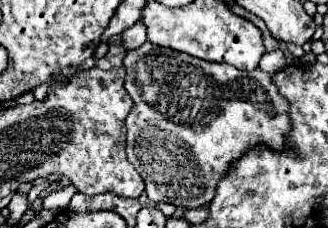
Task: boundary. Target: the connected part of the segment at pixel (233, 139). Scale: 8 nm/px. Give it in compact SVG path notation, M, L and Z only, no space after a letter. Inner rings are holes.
M149 41L143 43L143 47L139 49L131 49L125 53L123 59L125 65L125 91L129 93L129 97L133 99L133 109L131 109L131 117L127 117L127 157L129 163L139 171L139 175L145 181L145 193L151 201L155 203L171 203L175 207L185 207L185 209L197 209L207 205L213 197L215 197L215 187L219 183L219 179L223 179L223 175L229 173L231 163L235 163L235 159L243 157L251 147L267 143L265 147L269 147L271 151L287 151L291 149L291 141L289 141L289 131L291 131L291 121L289 121L289 107L287 107L287 99L283 99L279 95L279 89L275 87L275 83L271 81L271 75L255 69L255 71L239 71L231 65L223 65L223 63L209 63L197 57L191 57L187 53L179 53L173 49L165 49L159 45L153 45Z

